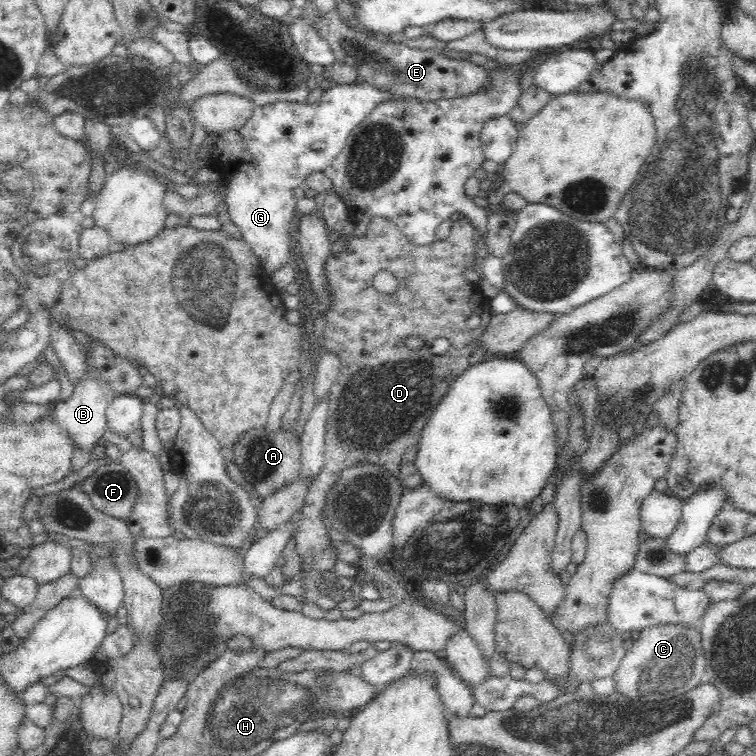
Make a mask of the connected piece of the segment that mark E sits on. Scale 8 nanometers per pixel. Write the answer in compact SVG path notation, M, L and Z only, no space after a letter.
M337 10L328 13L307 20L311 20L313 28L326 39L338 60L354 65L360 80L380 90L389 90L396 96L417 98L418 101L437 101L477 93L482 87L489 89L493 83L489 70L472 61L450 58L438 50L409 47L405 42L380 42L376 37L364 35L360 29L344 25Z

